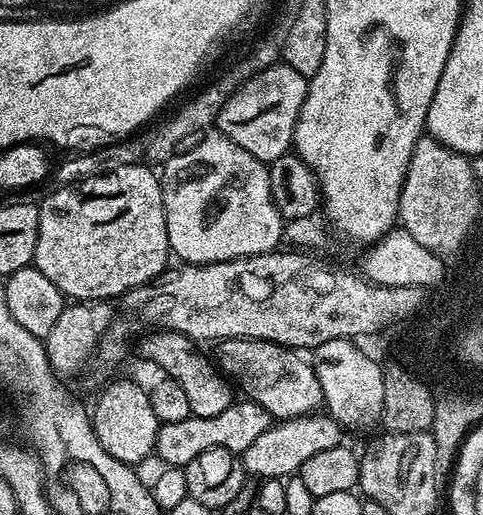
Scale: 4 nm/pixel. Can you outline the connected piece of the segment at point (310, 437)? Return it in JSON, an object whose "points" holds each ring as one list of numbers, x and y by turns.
{"points":[[319,411,306,416,292,417,290,420,280,420,263,432,257,439,257,443,253,443,253,447,249,447,242,453,244,470,248,474,256,473,259,479,290,478,298,474,303,465,309,463,309,459,344,444,343,434,345,429,338,421]]}

